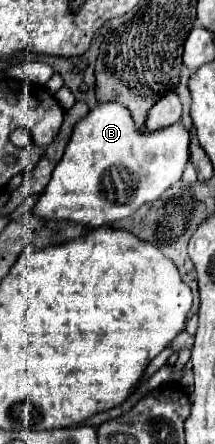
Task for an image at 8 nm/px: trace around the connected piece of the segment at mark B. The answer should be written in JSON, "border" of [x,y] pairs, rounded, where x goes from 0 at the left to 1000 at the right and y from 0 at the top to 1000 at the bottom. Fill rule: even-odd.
{"border":[[[465,232],[353,277],[288,363],[149,480],[177,493],[344,498],[419,516],[605,489],[670,457],[726,453],[847,399],[874,363],[884,295],[819,277],[800,286],[670,300],[633,295],[595,245],[558,232]]]}

